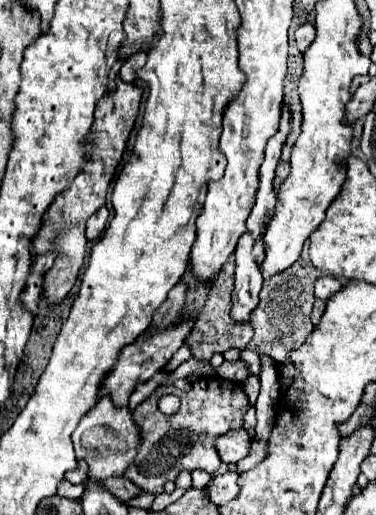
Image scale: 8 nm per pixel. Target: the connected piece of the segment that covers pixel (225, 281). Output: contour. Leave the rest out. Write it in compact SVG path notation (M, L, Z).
M230 257L228 263L222 267L218 279L214 281L210 293L208 293L208 301L202 307L194 329L190 331L190 335L186 337L186 343L192 349L192 357L198 361L210 361L214 353L226 353L228 349L244 349L246 343L250 343L252 339L252 325L234 325L234 321L230 319L230 305L232 305L232 291L234 291L234 259Z

